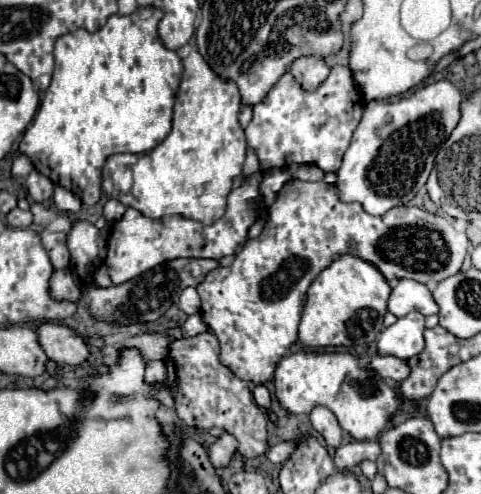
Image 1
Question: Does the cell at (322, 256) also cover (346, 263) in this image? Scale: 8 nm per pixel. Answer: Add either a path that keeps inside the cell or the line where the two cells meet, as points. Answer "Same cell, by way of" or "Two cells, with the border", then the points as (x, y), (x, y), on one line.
Two cells, with the border (312, 282), (324, 268), (327, 268), (332, 263), (332, 260), (346, 252), (374, 264)

